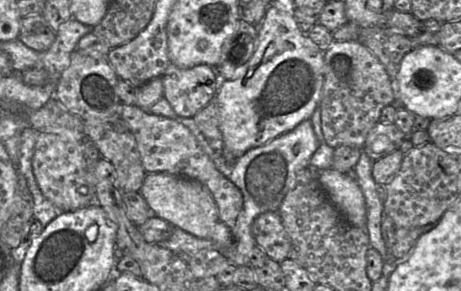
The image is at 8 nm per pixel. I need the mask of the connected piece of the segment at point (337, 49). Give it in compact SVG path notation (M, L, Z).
M335 41L324 51L324 84L320 100L321 128L333 149L341 145L362 148L382 109L395 99L391 80L378 58L359 41Z

